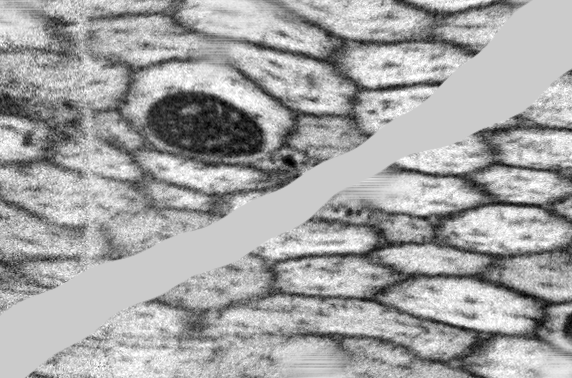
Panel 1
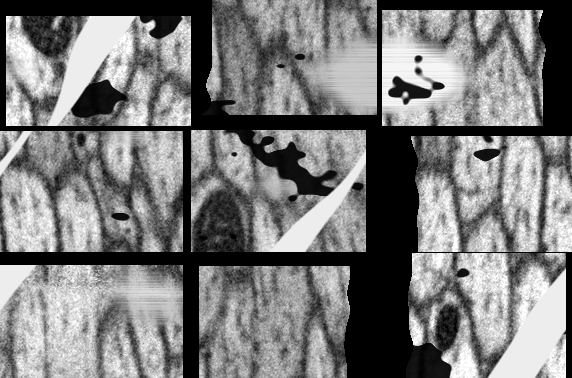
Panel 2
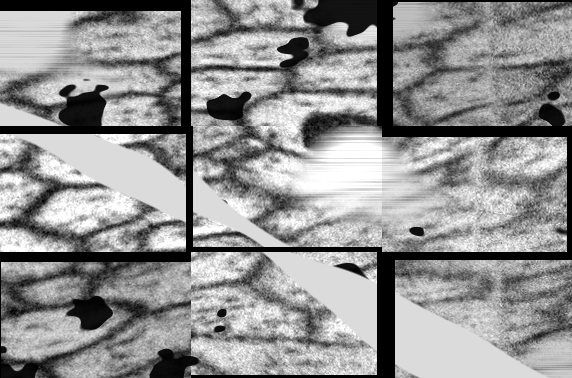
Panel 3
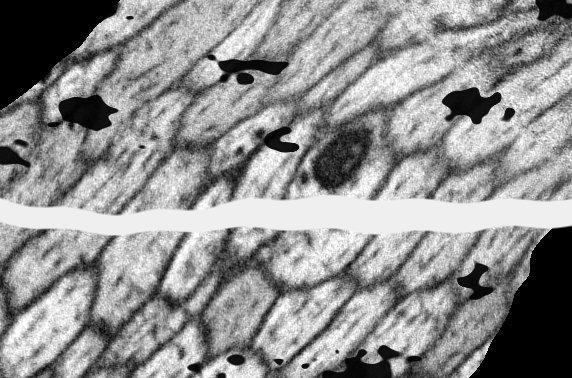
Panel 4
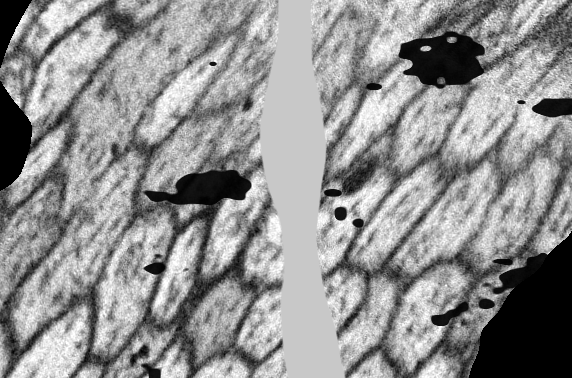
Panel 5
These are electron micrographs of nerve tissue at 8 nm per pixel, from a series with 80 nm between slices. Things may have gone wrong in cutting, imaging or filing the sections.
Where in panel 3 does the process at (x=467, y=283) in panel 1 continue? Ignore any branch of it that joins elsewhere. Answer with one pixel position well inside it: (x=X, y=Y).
(x=34, y=336)

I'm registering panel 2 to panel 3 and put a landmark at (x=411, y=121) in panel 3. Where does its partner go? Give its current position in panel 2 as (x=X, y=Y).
(x=209, y=199)

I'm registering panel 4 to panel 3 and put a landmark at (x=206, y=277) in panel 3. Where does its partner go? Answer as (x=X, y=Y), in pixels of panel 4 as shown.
(x=167, y=167)

